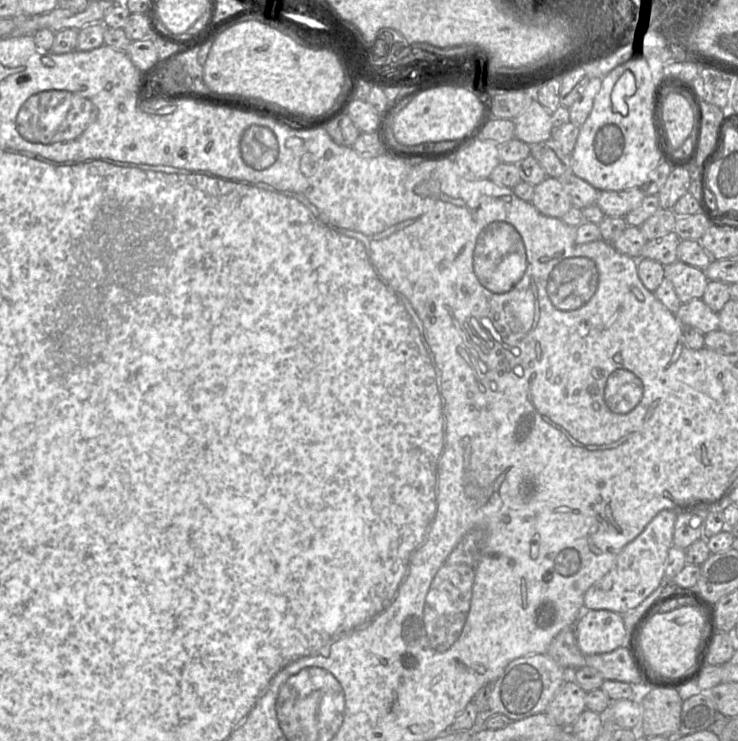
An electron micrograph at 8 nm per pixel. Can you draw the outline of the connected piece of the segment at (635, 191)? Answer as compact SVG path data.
M631 188L622 191L599 191L596 205L608 217L625 217L637 208L646 194L641 188Z

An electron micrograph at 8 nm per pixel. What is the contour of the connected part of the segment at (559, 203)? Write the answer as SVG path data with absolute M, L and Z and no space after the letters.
M546 177L535 185L531 203L545 216L562 218L573 206L560 179Z

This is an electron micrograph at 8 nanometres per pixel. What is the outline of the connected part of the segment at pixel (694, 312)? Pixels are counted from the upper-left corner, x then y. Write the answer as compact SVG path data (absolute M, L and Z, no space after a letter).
M702 299L682 303L675 315L684 326L693 327L702 334L720 329L718 313Z

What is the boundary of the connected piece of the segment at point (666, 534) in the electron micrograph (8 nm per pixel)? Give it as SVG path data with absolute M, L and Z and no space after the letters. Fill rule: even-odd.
M662 510L640 535L627 544L614 566L585 593L584 610L608 610L623 614L640 605L660 585L667 566L668 552L673 545L677 511Z

